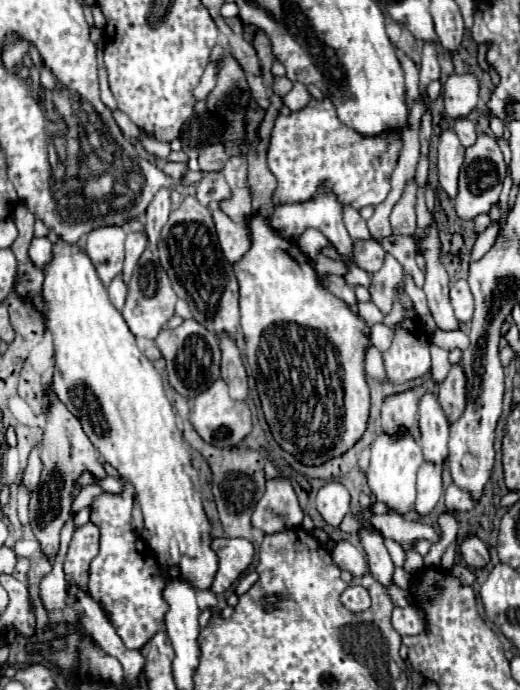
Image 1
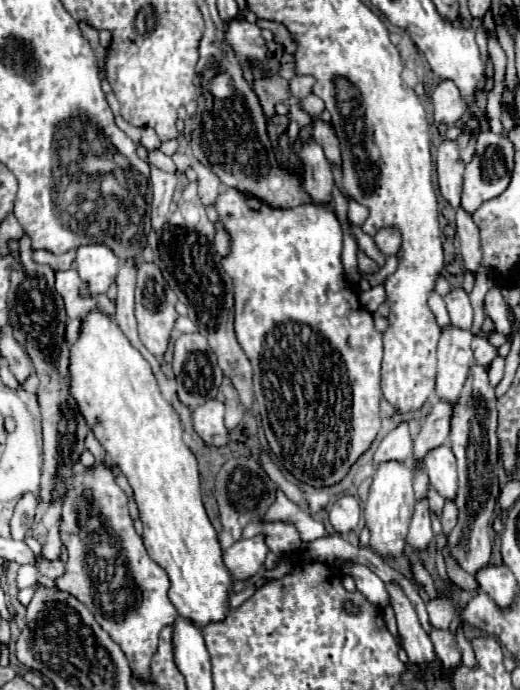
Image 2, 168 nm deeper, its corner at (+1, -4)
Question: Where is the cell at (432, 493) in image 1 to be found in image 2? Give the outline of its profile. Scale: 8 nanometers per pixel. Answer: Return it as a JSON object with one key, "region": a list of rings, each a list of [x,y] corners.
{"region":[[[423,497],[415,503],[415,513],[413,513],[413,519],[411,519],[411,525],[409,525],[407,543],[413,545],[417,551],[421,551],[429,545],[431,539],[433,539],[433,531],[431,531],[429,499]]]}

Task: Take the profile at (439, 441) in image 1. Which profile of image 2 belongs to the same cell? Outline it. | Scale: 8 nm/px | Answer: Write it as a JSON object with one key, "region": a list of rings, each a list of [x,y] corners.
{"region":[[[439,445],[431,451],[427,451],[423,459],[425,471],[429,475],[431,485],[445,497],[455,499],[457,491],[457,467],[455,467],[455,455],[449,445]]]}

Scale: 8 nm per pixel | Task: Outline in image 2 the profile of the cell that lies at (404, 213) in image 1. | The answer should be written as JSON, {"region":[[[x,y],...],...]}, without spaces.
{"region":[[[385,227],[375,235],[375,243],[385,255],[395,255],[401,247],[401,241],[403,239],[401,239],[397,227]]]}

